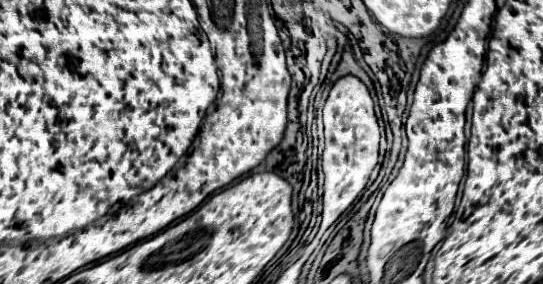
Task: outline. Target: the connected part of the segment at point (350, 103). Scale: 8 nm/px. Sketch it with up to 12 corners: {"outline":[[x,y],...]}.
{"outline":[[340,77],[323,108],[322,233],[364,191],[380,127],[368,87]]}

